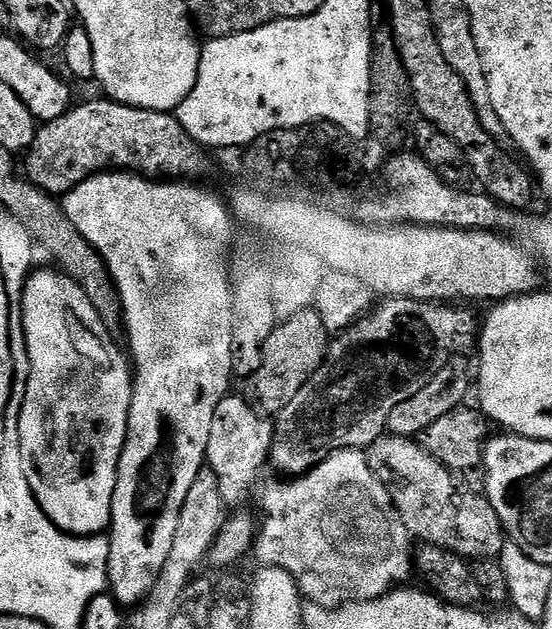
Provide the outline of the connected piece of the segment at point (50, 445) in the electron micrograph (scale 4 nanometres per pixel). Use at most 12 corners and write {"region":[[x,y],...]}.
{"region":[[57,269],[22,291],[41,515],[106,508],[133,373]]}

